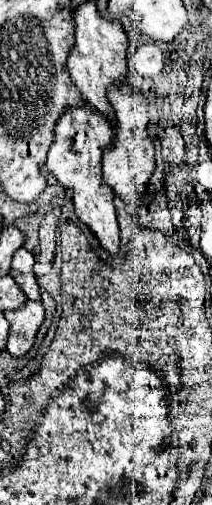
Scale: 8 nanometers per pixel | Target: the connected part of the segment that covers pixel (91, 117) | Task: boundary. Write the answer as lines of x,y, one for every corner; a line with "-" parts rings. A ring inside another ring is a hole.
83,104
67,108
57,120
53,130
53,144
47,154
47,170
65,186
73,190
75,212
81,222
85,222
93,234
99,238
101,246
115,254
119,250
119,226
113,206
113,190
103,184
101,172
101,152
113,142
113,128
105,114
97,112
93,106

